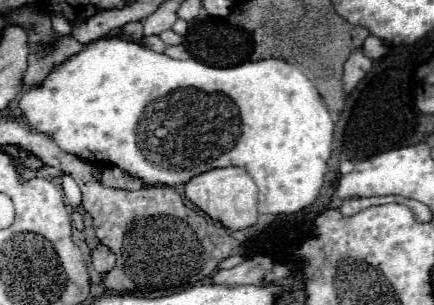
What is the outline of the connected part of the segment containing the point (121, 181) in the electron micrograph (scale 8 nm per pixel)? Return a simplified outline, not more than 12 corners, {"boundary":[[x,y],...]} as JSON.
{"boundary":[[117,166],[103,168],[101,182],[111,188],[139,190],[143,182]]}

